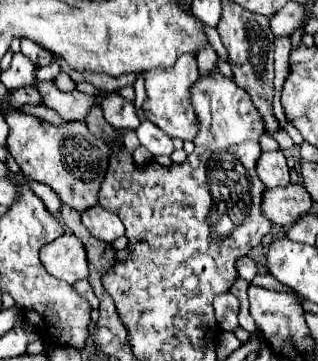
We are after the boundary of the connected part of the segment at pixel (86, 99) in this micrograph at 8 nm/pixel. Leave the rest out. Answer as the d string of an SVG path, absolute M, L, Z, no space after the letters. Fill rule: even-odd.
M42 82L36 86L42 94L42 100L48 108L54 108L62 120L82 120L88 116L88 110L96 104L96 96L84 94L80 90L60 92L54 82Z

